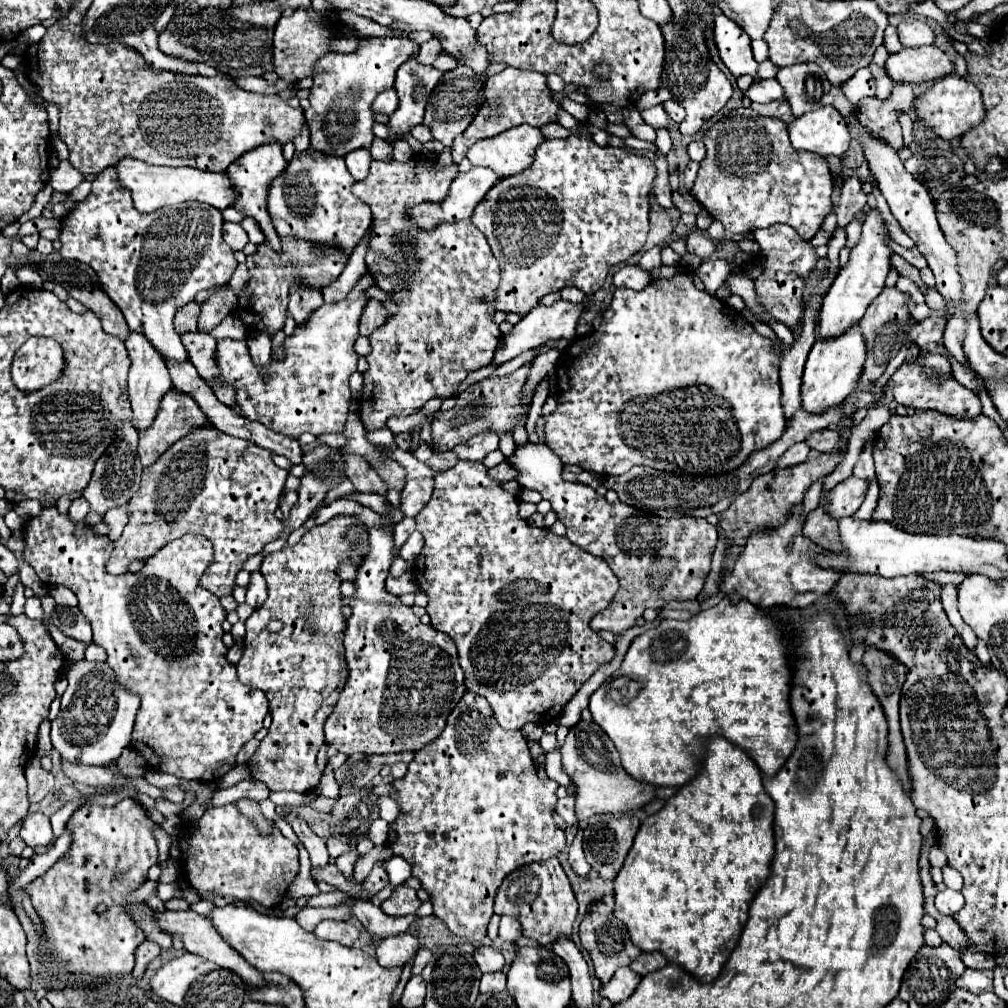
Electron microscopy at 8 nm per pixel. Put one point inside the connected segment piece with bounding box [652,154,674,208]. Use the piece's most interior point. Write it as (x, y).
(661, 188)

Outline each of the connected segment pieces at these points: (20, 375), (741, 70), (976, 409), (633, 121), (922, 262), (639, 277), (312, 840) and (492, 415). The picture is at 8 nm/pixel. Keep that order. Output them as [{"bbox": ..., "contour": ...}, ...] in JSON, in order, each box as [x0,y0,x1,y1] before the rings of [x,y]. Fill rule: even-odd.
[{"bbox":[12,338,64,392],"contour":[[[28,338],[16,352],[12,362],[12,382],[18,390],[36,392],[58,380],[64,370],[62,346],[52,338]]]},{"bbox":[714,14,758,78],"contour":[[[718,14],[714,20],[714,38],[720,58],[734,74],[734,78],[740,78],[744,74],[758,78],[758,62],[752,56],[750,38],[724,14]]]},{"bbox":[886,352,982,418],"contour":[[[922,352],[910,362],[904,362],[886,382],[886,390],[894,394],[894,400],[898,404],[914,410],[934,408],[950,416],[968,416],[968,418],[974,418],[982,412],[978,396],[972,390],[966,390],[966,386],[962,386],[960,382],[954,382],[950,360],[946,360],[946,356],[940,354]]]},{"bbox":[622,108,656,142],"contour":[[[624,108],[622,114],[624,114],[624,124],[630,128],[630,132],[636,138],[642,138],[642,140],[648,140],[648,142],[656,140],[656,130],[652,126],[644,124],[644,120],[640,118],[640,112],[636,108]]]},{"bbox":[892,242,927,270],"contour":[[[892,242],[892,248],[894,252],[902,256],[908,263],[915,266],[919,270],[927,266],[925,258],[920,254],[919,250],[915,247],[912,249],[905,249],[899,244]]]},{"bbox":[614,266,650,290],"contour":[[[624,266],[614,274],[614,286],[624,286],[632,290],[642,290],[646,284],[650,284],[650,272],[640,270],[638,266]]]},{"bbox":[288,818,330,868],"contour":[[[292,818],[292,820],[288,820],[288,822],[290,822],[290,826],[294,828],[296,836],[304,842],[304,848],[306,848],[308,854],[310,854],[312,866],[314,866],[314,868],[326,866],[328,860],[330,860],[330,856],[328,856],[328,852],[326,852],[324,840],[320,840],[300,818]]]},{"bbox":[432,362,530,452],"contour":[[[530,362],[522,364],[516,372],[498,378],[496,374],[490,374],[488,378],[476,382],[474,386],[466,388],[462,394],[456,396],[456,406],[448,412],[436,412],[432,418],[432,438],[434,438],[434,450],[444,452],[452,450],[454,446],[468,442],[472,436],[478,436],[482,432],[496,432],[498,436],[506,432],[514,432],[514,426],[524,418],[526,404],[522,402],[522,390],[528,380]]]}]

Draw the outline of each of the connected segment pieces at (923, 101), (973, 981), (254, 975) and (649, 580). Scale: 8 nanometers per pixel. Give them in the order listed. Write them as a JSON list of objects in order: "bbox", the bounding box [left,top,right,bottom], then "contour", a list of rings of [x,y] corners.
[{"bbox":[914,74,984,140],"contour":[[[958,74],[944,76],[930,90],[922,92],[914,102],[914,108],[916,108],[916,114],[944,140],[962,136],[970,128],[978,126],[984,118],[984,104],[982,104],[980,90],[972,82],[968,82],[966,78],[962,78]]]},{"bbox":[956,968,992,994],"contour":[[[966,968],[964,974],[956,980],[956,986],[962,990],[970,990],[974,994],[980,994],[984,990],[992,990],[992,972]]]},{"bbox":[156,910,264,988],"contour":[[[166,910],[166,912],[156,914],[156,920],[158,920],[158,926],[160,926],[162,932],[172,934],[172,936],[174,936],[174,934],[180,934],[182,940],[184,940],[184,948],[186,948],[188,952],[198,954],[198,956],[202,956],[202,958],[206,958],[206,960],[212,960],[212,962],[216,962],[220,968],[228,968],[228,970],[236,972],[236,974],[244,980],[244,984],[246,984],[248,988],[262,988],[262,986],[264,986],[262,974],[260,974],[254,966],[250,966],[250,964],[218,934],[218,930],[214,930],[214,924],[210,922],[210,918],[204,918],[204,916],[196,914],[194,910],[186,910],[186,912],[168,912],[168,910]]]},{"bbox":[508,444,718,636],"contour":[[[546,444],[520,446],[508,462],[520,472],[516,476],[520,486],[538,490],[552,504],[558,520],[566,526],[566,538],[570,542],[604,560],[610,558],[606,562],[622,586],[612,604],[592,618],[590,628],[594,632],[608,630],[618,636],[632,628],[646,608],[660,610],[668,600],[696,600],[710,572],[710,560],[718,540],[716,528],[706,518],[646,516],[622,502],[610,504],[590,486],[566,482],[562,478],[560,458]]]}]

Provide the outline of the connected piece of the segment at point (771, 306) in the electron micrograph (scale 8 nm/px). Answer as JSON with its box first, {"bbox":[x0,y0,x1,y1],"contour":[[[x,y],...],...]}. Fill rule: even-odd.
{"bbox":[754,224,818,334],"contour":[[[784,224],[756,230],[754,240],[760,244],[760,252],[756,256],[754,266],[762,268],[762,274],[754,280],[758,304],[764,308],[766,314],[770,314],[774,320],[786,324],[794,334],[798,334],[802,320],[802,306],[804,306],[802,290],[810,272],[818,262],[816,248],[810,242],[798,238],[798,232],[794,228]]]}

